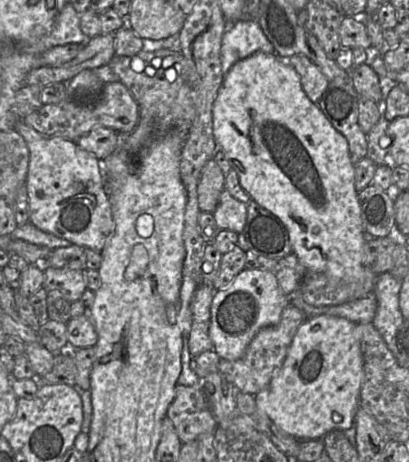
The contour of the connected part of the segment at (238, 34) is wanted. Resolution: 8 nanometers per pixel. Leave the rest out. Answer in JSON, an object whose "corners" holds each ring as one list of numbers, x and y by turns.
{"corners":[[245,18,229,24,222,38,221,64,226,74,239,60,256,52,273,54,275,48,255,18]]}

